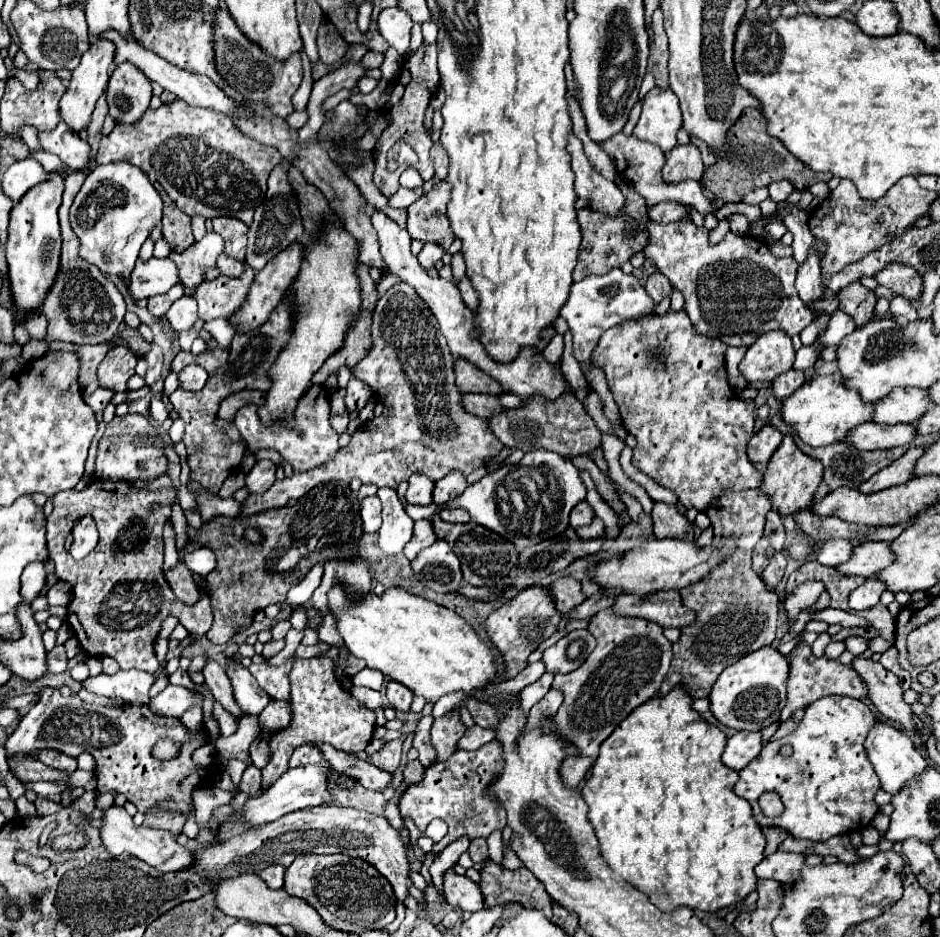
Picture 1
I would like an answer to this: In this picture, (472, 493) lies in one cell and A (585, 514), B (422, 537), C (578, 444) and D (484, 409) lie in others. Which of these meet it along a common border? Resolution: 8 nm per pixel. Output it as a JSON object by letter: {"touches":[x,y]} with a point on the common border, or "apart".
{"A":{"touches":[571,509]},"B":{"touches":[422,518]},"C":{"touches":[549,450]},"D":"apart"}

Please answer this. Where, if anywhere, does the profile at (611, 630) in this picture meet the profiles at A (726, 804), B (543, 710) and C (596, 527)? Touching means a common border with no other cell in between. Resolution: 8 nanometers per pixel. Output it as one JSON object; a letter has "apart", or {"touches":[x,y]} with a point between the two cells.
{"A":{"touches":[610,734]},"B":{"touches":[561,701]},"C":"apart"}

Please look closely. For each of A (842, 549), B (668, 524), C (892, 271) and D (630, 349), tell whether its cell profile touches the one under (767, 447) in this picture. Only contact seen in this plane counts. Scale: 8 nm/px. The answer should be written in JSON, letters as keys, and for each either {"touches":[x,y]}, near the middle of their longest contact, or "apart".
{"A":"apart","B":"apart","C":"apart","D":{"touches":[747,453]}}

